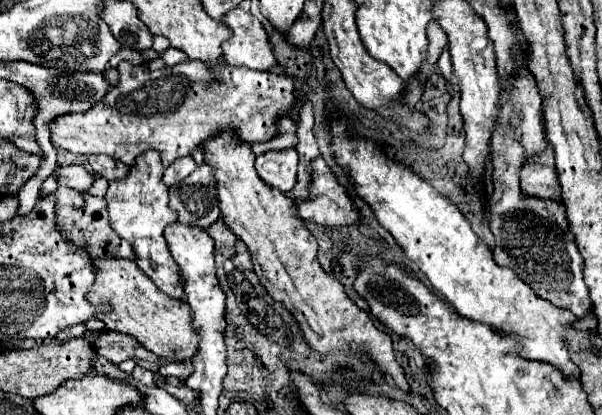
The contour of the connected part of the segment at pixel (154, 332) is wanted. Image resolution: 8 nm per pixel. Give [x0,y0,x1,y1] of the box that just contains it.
[88,259,198,361]

